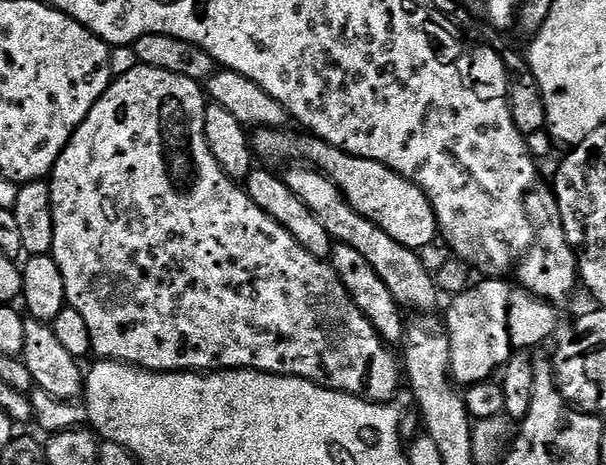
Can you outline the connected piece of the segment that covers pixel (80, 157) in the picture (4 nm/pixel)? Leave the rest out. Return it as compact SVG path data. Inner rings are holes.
M138 66L127 74L116 77L109 88L95 102L87 118L67 142L63 154L55 162L51 173L51 202L55 222L55 242L52 258L63 273L65 299L68 307L83 314L93 343L92 355L97 360L122 360L152 372L220 372L227 368L254 368L257 372L270 372L280 376L298 376L336 392L362 396L374 404L394 399L397 387L403 384L403 368L396 351L385 343L375 326L355 306L347 286L339 278L332 263L307 254L275 218L271 218L249 197L238 181L233 180L215 162L211 146L203 134L203 118L207 103L202 85L191 78Z

